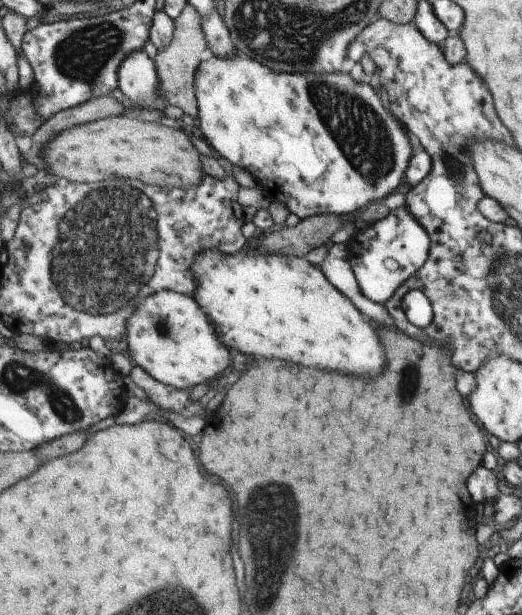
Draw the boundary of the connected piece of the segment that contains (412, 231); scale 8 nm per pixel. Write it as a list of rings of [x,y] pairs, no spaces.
[[[404,205],[391,211],[386,219],[355,235],[351,262],[368,297],[388,303],[399,289],[419,273],[431,258],[433,239],[424,224]]]

